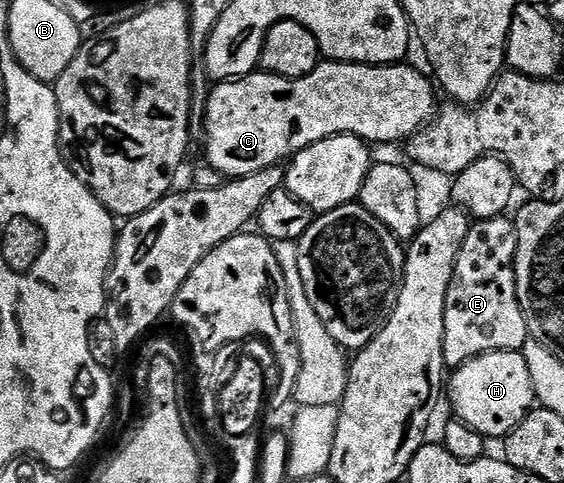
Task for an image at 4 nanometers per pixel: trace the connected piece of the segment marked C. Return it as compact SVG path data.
M329 60L305 77L276 77L273 73L257 71L247 77L221 81L211 86L204 112L202 140L204 153L208 156L205 157L207 164L231 179L279 166L306 147L343 133L360 137L366 143L403 142L428 124L438 108L437 90L429 81L418 70L411 69L408 63L353 65Z

